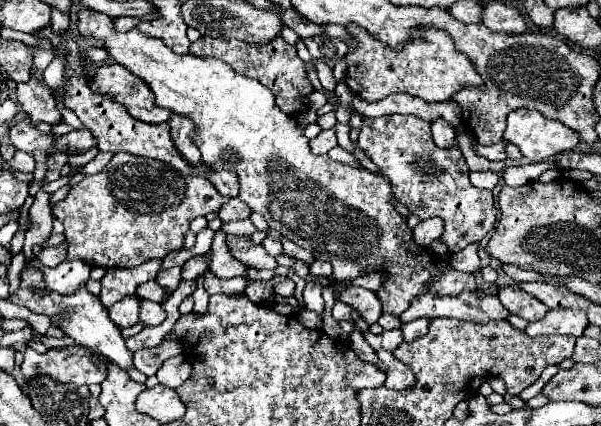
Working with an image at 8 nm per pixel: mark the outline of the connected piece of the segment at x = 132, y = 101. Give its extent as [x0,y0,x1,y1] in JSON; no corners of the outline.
[90,64,172,124]

